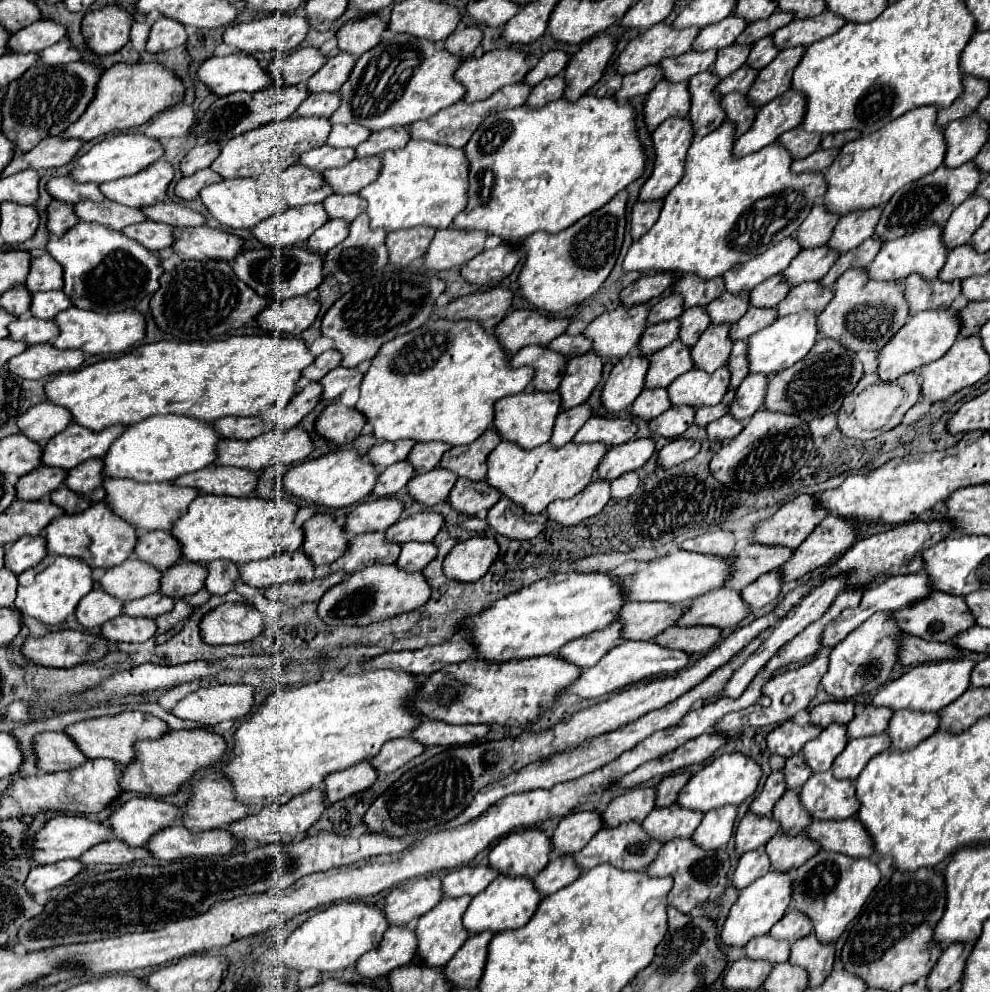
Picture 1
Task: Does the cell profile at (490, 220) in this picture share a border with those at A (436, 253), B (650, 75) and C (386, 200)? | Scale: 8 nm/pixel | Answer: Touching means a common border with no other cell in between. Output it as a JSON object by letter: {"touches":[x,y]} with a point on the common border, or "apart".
{"A":{"touches":[470,229]},"B":{"touches":[619,101]},"C":{"touches":[468,186]}}

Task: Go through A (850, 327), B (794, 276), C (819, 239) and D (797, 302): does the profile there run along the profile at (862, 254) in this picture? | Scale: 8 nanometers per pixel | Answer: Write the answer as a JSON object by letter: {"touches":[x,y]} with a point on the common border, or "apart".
{"A":{"touches":[849,269]},"B":{"touches":[830,267]},"C":"apart","D":{"touches":[824,285]}}

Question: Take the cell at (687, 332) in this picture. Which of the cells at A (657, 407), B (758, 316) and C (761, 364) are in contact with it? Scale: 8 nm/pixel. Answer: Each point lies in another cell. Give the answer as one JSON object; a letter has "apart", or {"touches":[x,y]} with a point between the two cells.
{"A":"apart","B":"apart","C":"apart"}

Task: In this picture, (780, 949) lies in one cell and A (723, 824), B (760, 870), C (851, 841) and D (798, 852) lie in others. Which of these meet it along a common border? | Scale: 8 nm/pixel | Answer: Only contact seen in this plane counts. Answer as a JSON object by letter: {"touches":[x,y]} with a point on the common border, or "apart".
{"A":"apart","B":"apart","C":"apart","D":"apart"}

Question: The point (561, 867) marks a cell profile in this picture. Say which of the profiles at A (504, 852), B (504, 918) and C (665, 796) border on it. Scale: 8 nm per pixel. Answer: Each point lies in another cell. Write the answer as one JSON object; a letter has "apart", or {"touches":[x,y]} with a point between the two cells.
{"A":{"touches":[544,866]},"B":{"touches":[536,888]},"C":"apart"}

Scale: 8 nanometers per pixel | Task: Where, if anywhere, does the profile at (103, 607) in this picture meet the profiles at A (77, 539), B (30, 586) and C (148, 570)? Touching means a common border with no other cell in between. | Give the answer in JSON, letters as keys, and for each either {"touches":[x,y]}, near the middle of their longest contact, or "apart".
{"A":"apart","B":{"touches":[83,597]},"C":{"touches":[111,593]}}

